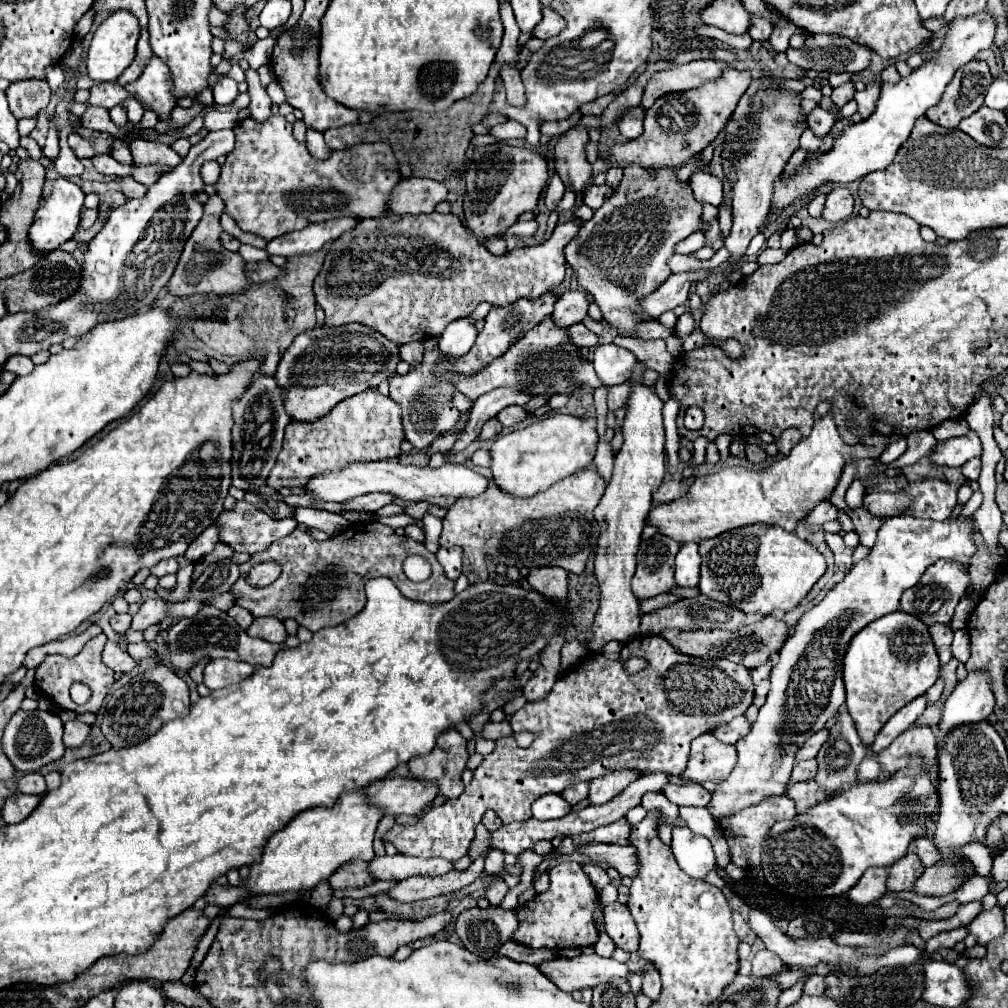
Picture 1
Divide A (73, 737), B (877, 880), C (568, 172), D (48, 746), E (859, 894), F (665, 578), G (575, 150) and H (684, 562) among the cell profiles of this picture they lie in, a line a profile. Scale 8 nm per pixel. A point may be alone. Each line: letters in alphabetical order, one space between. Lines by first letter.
A
B E
C G
D
F
H

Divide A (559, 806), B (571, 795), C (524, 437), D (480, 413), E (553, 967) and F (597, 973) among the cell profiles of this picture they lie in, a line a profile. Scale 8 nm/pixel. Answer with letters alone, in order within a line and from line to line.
A
B
C
D
E F

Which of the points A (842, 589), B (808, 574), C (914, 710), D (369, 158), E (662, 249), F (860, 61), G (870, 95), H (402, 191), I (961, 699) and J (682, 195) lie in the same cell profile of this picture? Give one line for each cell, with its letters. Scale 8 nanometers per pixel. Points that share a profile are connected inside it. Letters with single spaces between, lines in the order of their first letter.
A
B
C
D
E J
F
G
H
I

